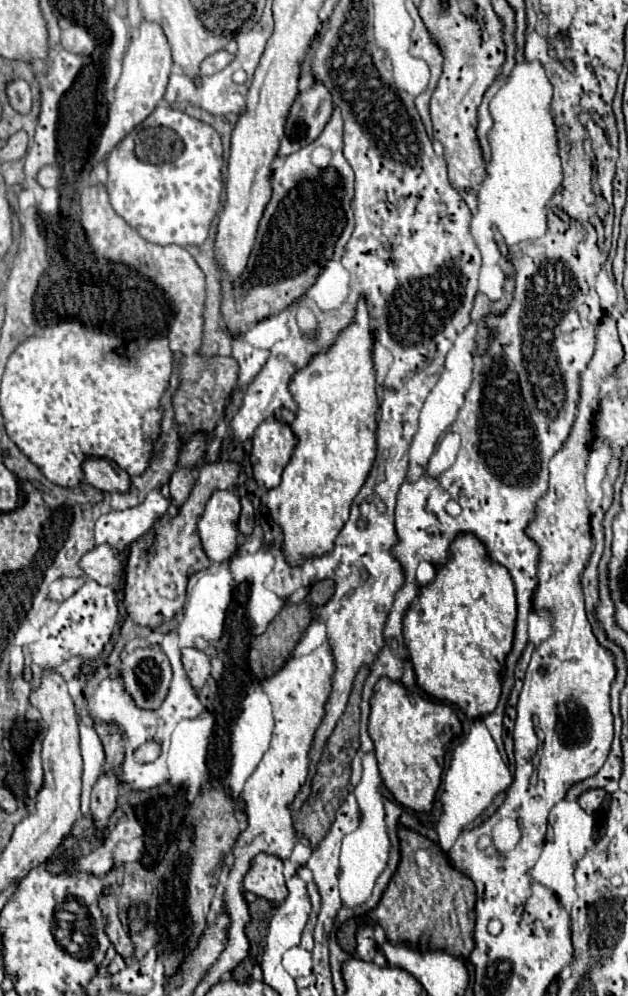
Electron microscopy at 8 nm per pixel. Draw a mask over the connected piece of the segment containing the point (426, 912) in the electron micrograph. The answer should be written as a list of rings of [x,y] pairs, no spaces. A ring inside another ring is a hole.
[[[398,829],[402,861],[394,873],[388,889],[382,895],[382,901],[374,911],[370,911],[370,925],[380,925],[386,931],[386,937],[392,945],[416,943],[420,935],[428,933],[432,937],[432,949],[444,951],[466,961],[468,971],[472,971],[470,953],[474,951],[474,923],[476,923],[476,889],[474,883],[456,871],[442,849],[438,849],[430,839],[408,831]],[[416,849],[426,849],[432,857],[430,869],[418,869],[414,861]]]

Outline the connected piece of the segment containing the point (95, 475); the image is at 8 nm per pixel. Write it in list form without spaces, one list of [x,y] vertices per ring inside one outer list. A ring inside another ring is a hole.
[[[86,459],[84,461],[84,477],[92,487],[106,493],[128,493],[130,491],[130,475],[120,469],[110,459]]]

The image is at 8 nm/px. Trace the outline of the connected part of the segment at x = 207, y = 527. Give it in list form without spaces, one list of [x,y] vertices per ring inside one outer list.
[[[216,491],[198,521],[204,553],[216,563],[226,563],[238,551],[240,497],[234,491]]]

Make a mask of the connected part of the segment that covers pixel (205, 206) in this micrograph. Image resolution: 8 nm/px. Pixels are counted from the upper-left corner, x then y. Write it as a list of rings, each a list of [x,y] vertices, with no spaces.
[[[162,103],[144,123],[124,137],[124,141],[108,155],[106,165],[110,205],[132,229],[140,233],[140,237],[156,245],[176,243],[180,247],[202,245],[206,241],[210,223],[220,207],[222,193],[222,143],[220,135],[210,125]]]

